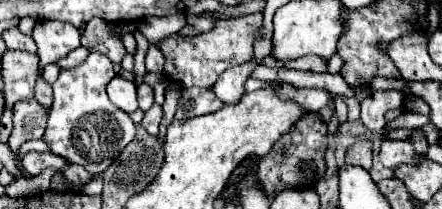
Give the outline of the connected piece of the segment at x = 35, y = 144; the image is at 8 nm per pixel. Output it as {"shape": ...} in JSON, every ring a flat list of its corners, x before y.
{"shape":[[38,138,38,140,28,140,26,144,22,144,22,148,20,148,20,158,26,154,26,152,30,152,30,150,38,151,38,152,49,152,49,146,44,141,44,138]]}

